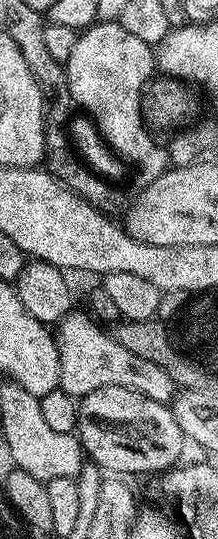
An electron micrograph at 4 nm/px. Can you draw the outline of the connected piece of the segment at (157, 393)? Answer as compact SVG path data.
M71 312L57 323L56 341L62 364L61 389L75 400L80 400L85 394L96 392L96 388L115 386L135 390L157 402L173 403L176 382L169 372L152 360L144 360L144 356L128 352L124 344L115 340L113 333L106 331L105 334L101 330L103 327L89 313L86 314Z

